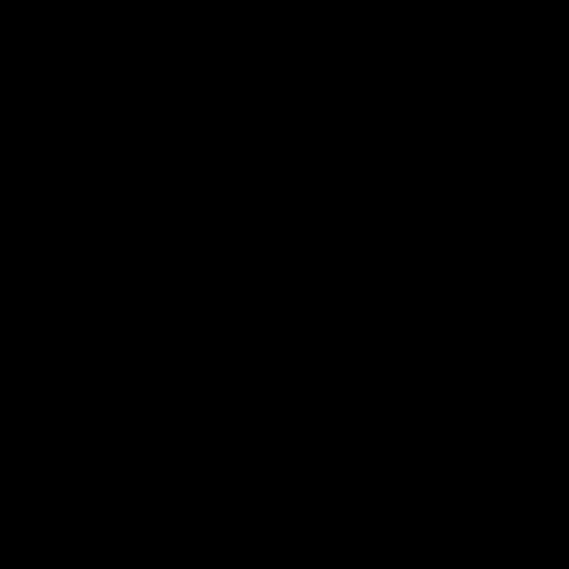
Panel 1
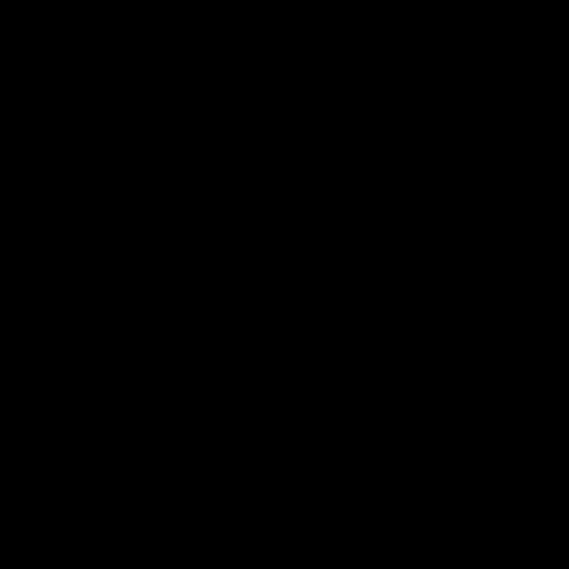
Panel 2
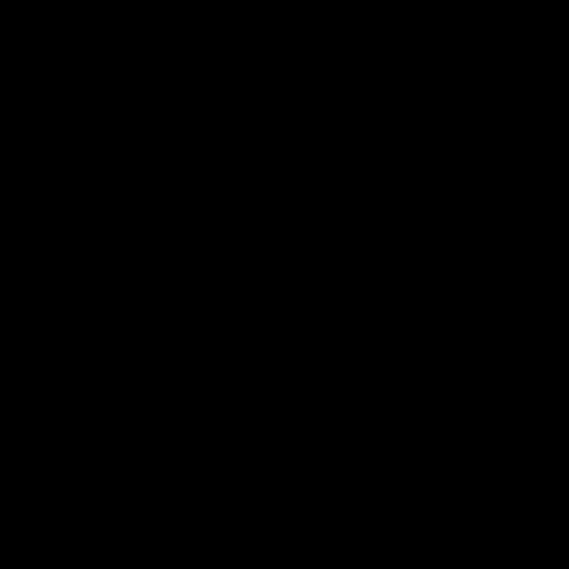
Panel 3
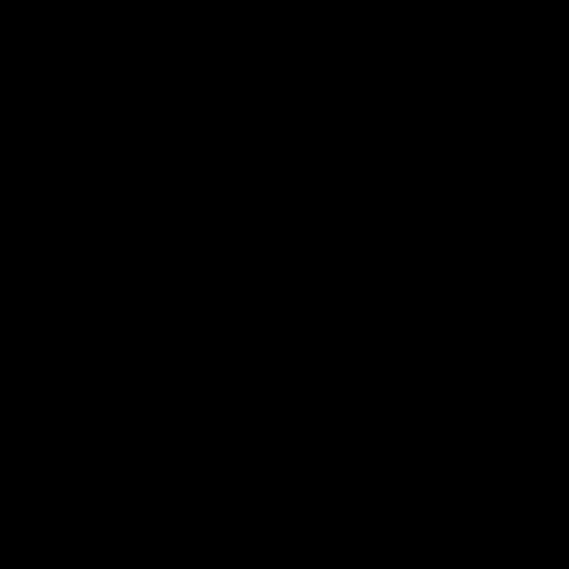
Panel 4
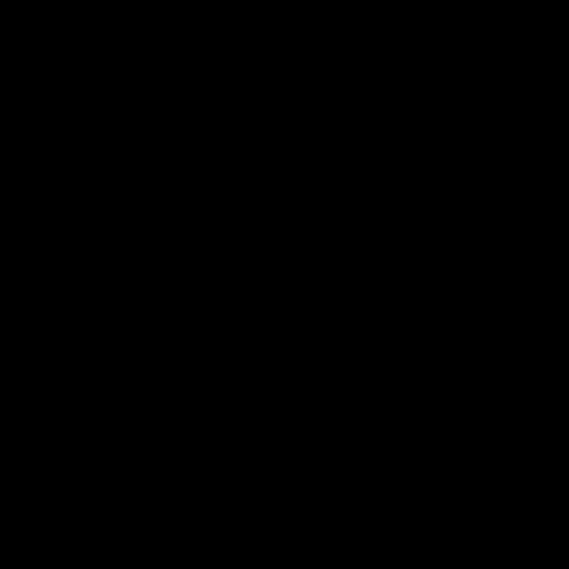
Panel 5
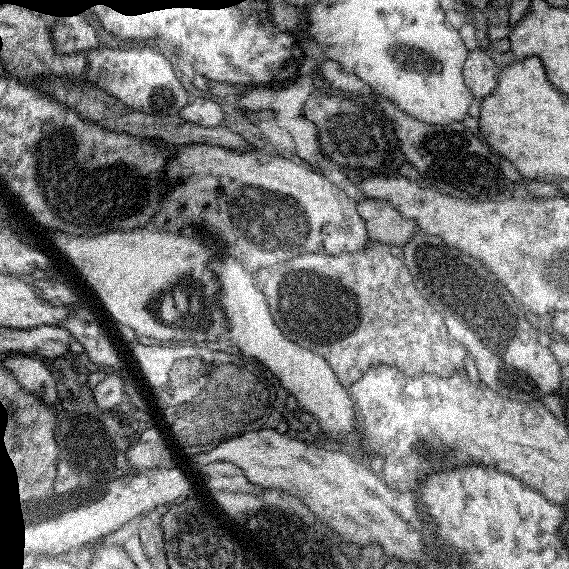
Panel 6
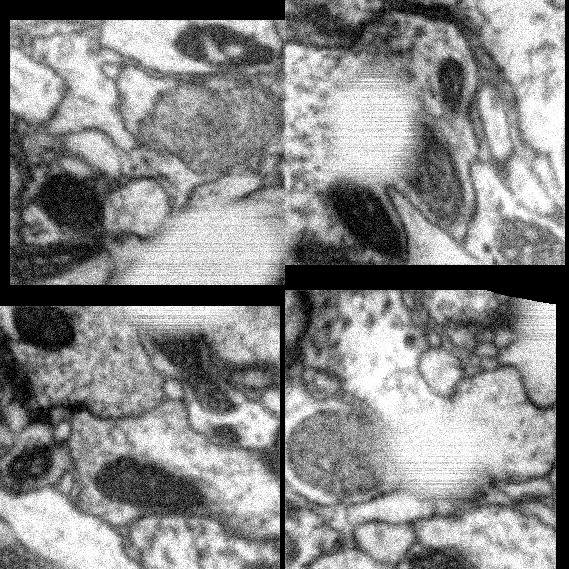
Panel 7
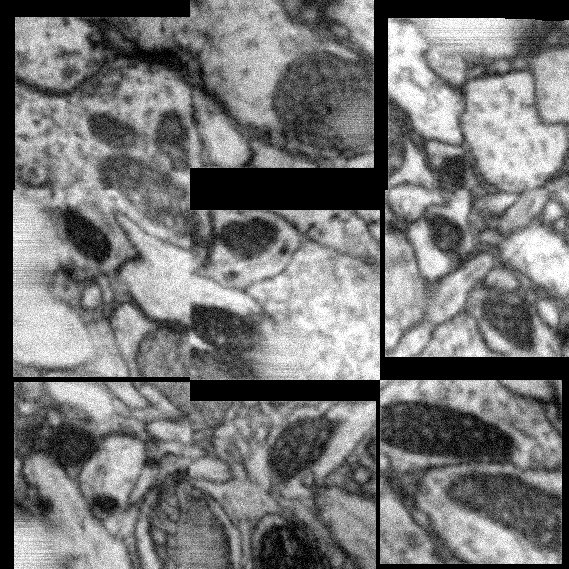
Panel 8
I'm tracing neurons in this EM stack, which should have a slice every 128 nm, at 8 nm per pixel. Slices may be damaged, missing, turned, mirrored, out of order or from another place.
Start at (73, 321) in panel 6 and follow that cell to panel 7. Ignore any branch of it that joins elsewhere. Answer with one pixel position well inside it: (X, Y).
(91, 103)

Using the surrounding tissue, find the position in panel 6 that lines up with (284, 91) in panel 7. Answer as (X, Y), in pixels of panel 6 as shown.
(275, 378)

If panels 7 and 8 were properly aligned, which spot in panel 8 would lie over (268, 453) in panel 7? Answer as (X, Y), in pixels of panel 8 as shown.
(536, 391)

